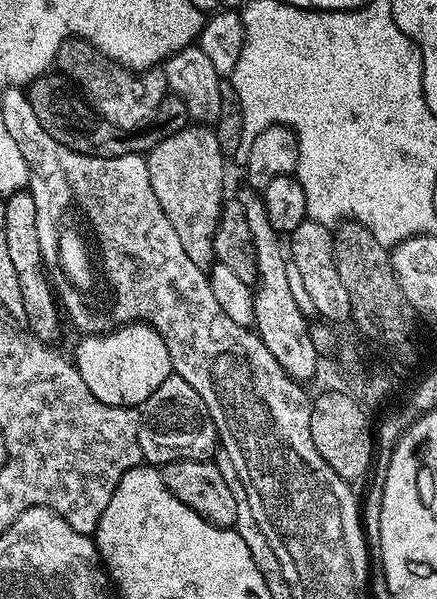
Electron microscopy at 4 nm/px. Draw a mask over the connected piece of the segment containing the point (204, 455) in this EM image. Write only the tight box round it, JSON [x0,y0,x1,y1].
[138,375,217,467]

